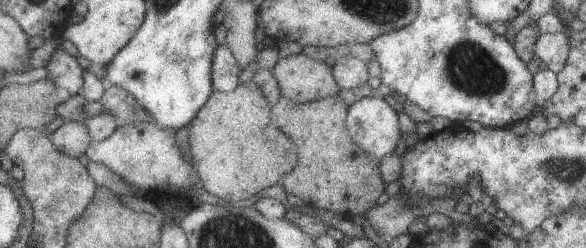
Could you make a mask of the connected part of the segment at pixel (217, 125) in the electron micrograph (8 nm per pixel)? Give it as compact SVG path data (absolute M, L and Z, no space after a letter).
M252 81L240 82L233 91L214 91L187 125L191 164L209 194L226 202L246 200L273 184L279 184L275 178L280 179L281 174L285 175L295 167L298 160L296 147L277 130L270 108Z

